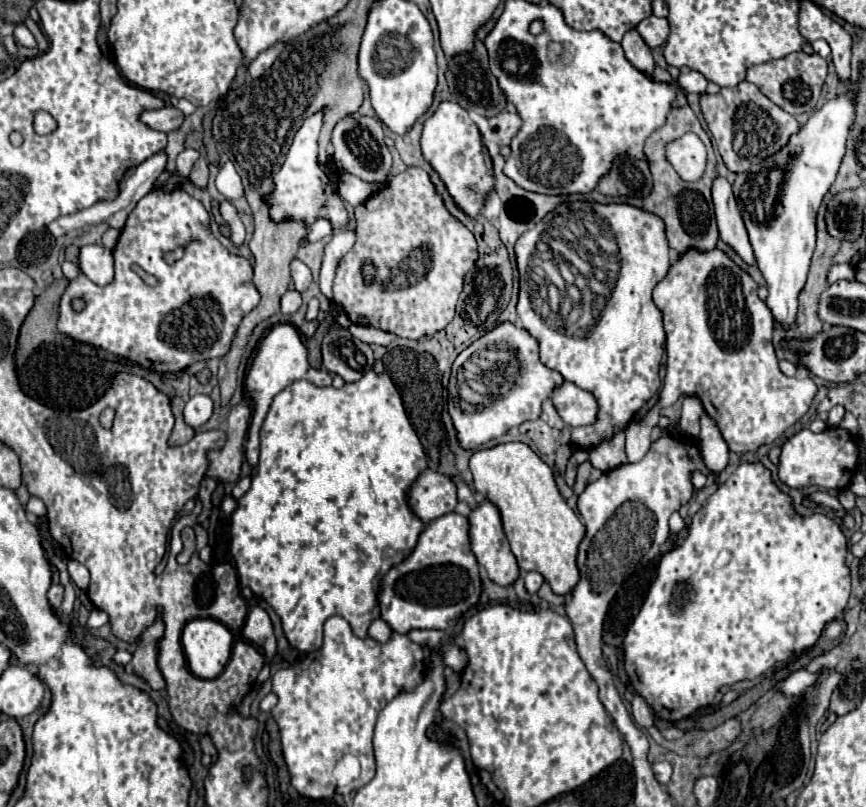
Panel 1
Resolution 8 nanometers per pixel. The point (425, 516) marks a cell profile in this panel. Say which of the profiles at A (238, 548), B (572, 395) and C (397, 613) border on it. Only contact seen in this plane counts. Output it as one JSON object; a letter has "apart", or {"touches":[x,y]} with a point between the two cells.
{"A":{"touches":[408,502]},"B":"apart","C":{"touches":[440,516]}}

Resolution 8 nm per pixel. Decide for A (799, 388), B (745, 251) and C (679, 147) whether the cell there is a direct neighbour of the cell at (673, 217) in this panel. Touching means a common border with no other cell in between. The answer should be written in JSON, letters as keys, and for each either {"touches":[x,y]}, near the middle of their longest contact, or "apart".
{"A":{"touches":[695,249]},"B":{"touches":[713,207]},"C":{"touches":[672,165]}}

